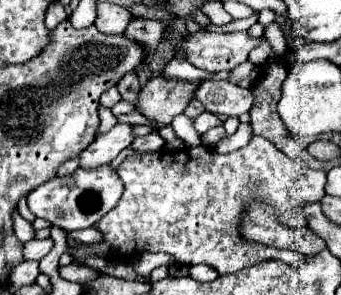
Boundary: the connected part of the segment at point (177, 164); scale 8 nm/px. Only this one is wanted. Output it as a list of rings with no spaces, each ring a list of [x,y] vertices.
[[[255,137],[247,147],[237,149],[233,153],[221,155],[217,151],[209,151],[209,147],[201,145],[201,153],[195,149],[175,149],[175,151],[161,151],[161,153],[147,153],[147,155],[131,155],[127,157],[119,169],[117,169],[125,191],[119,203],[101,217],[101,221],[95,223],[95,229],[101,231],[103,241],[93,243],[93,245],[75,245],[69,247],[73,255],[73,263],[83,265],[83,259],[87,257],[107,257],[109,253],[113,255],[123,255],[129,259],[139,257],[141,253],[169,253],[175,257],[177,263],[181,265],[209,265],[213,267],[219,275],[235,273],[239,269],[251,267],[261,261],[269,259],[279,259],[285,261],[287,265],[301,265],[301,255],[295,251],[283,251],[267,245],[259,245],[255,241],[243,241],[239,237],[239,221],[243,221],[243,213],[251,205],[257,203],[267,203],[273,207],[277,221],[285,227],[303,227],[307,225],[301,205],[309,201],[321,201],[325,195],[323,185],[325,185],[325,171],[311,169],[305,163],[289,159],[285,153],[281,153],[271,141],[263,137]]]

